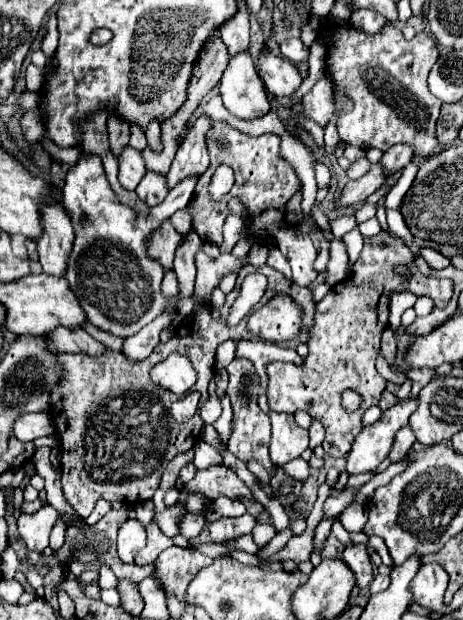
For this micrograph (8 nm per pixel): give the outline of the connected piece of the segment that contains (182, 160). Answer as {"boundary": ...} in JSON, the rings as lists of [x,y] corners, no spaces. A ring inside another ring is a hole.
{"boundary":[[[203,114],[195,126],[191,128],[189,136],[183,140],[183,144],[177,150],[177,156],[171,164],[171,170],[167,174],[167,188],[175,188],[183,178],[187,176],[201,176],[209,168],[209,156],[207,146],[203,140],[203,134],[211,126],[211,118]]]}

